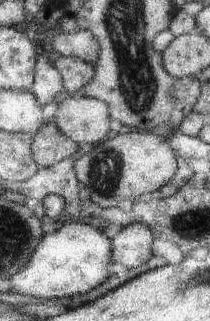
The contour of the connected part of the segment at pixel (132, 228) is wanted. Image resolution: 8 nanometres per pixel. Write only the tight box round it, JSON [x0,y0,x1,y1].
[113,223,157,268]

